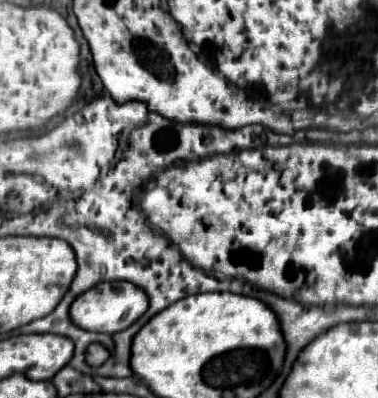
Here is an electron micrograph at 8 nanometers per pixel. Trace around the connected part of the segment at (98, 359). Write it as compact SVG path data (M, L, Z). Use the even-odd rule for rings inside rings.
M93 343L93 345L89 345L89 349L87 349L87 363L89 363L93 369L101 367L109 357L111 357L111 353L109 353L103 345L99 345L99 343Z

